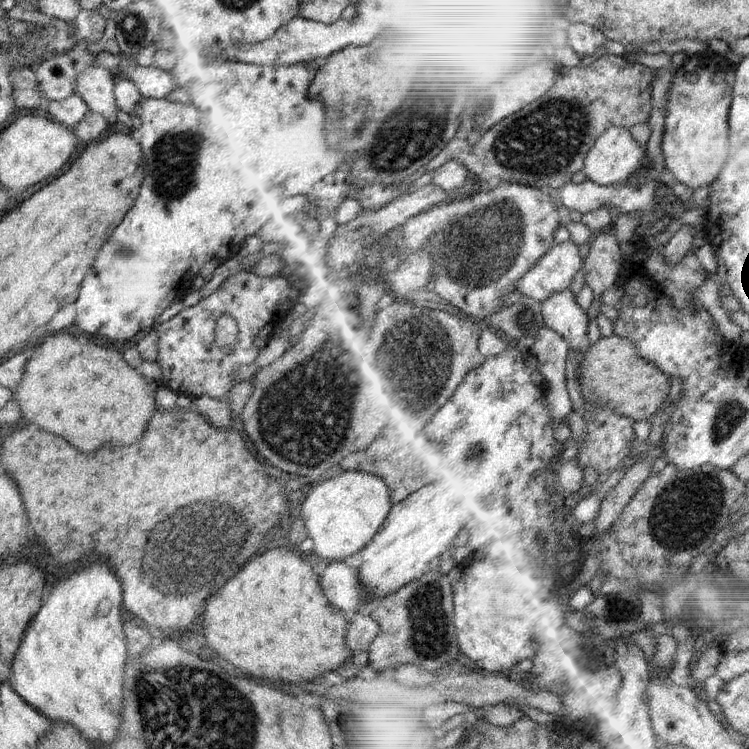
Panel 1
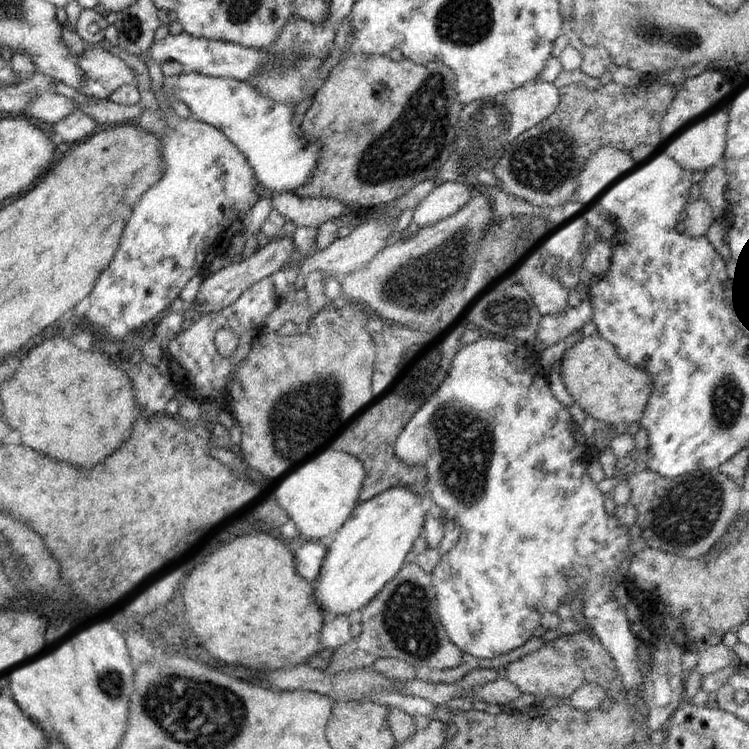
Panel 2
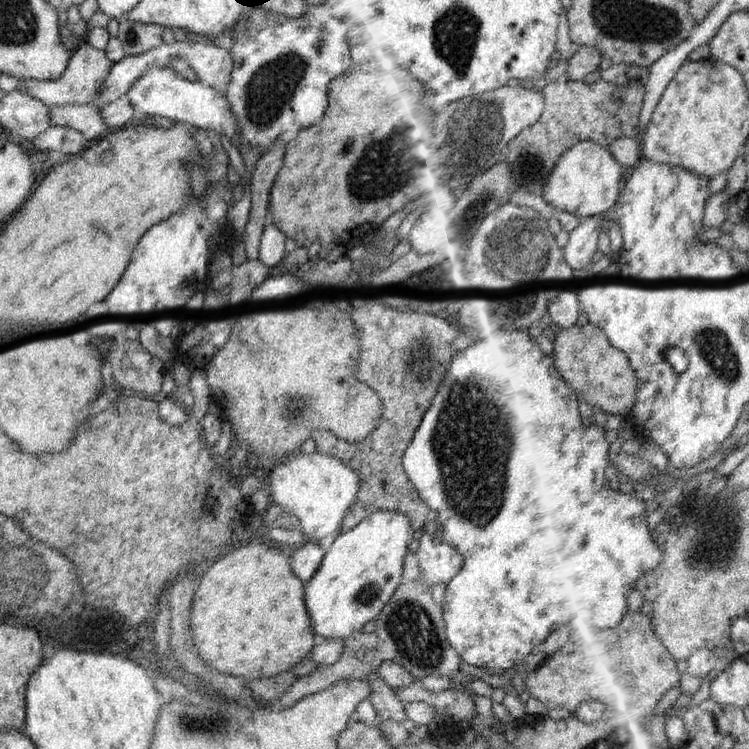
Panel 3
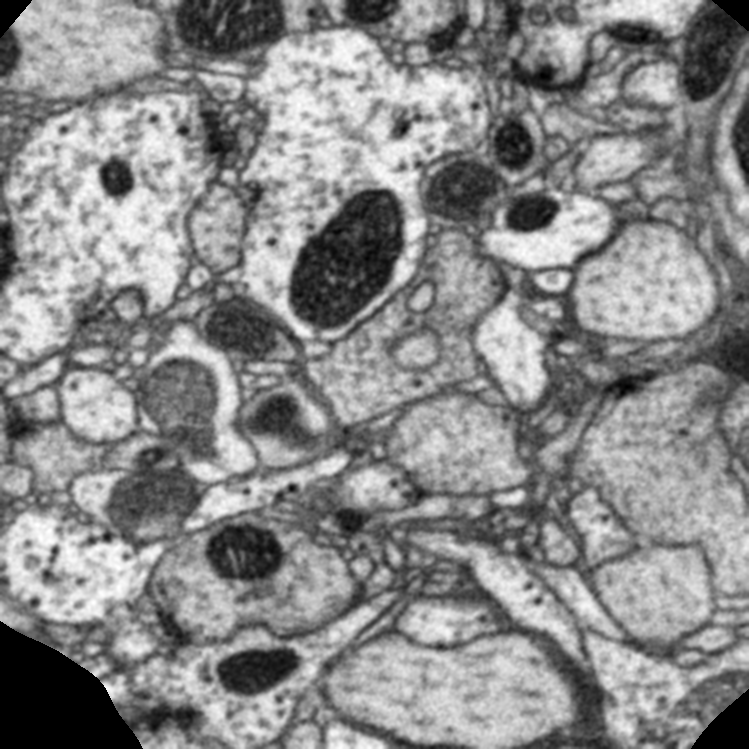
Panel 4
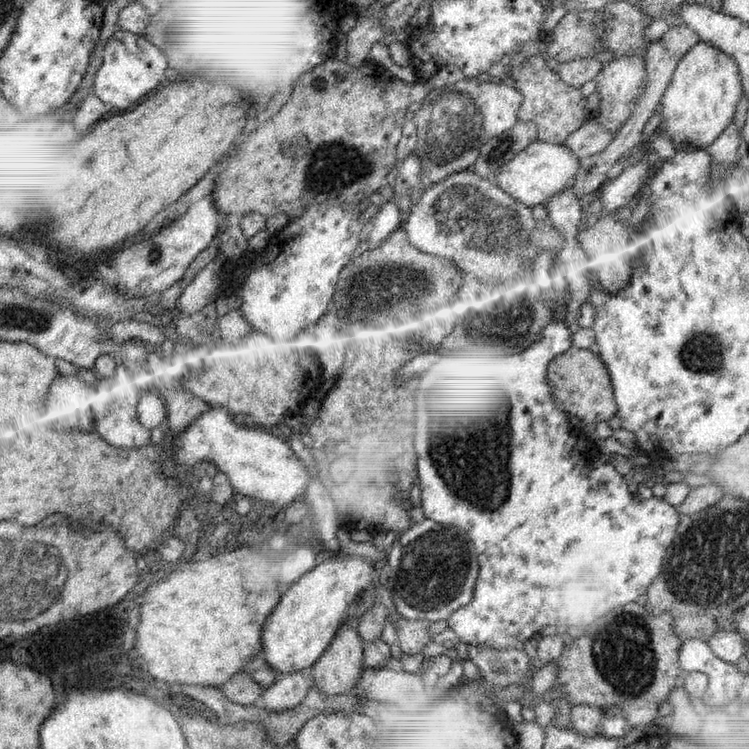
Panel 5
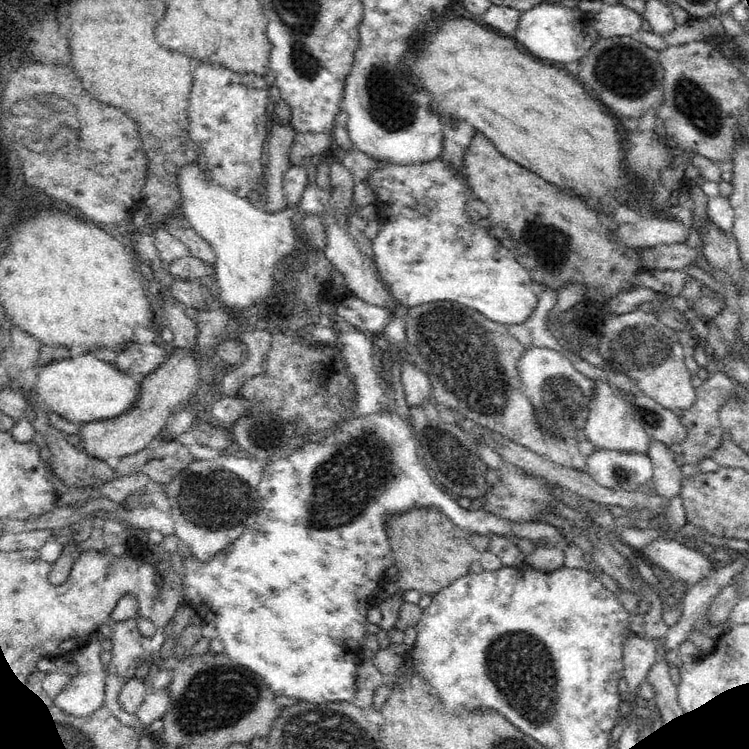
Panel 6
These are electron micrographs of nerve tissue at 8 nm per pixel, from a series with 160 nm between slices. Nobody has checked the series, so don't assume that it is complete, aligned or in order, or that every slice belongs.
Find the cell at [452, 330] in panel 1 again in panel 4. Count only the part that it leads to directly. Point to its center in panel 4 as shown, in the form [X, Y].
[361, 381]

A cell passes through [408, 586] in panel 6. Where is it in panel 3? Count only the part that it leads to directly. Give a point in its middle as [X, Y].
[599, 375]

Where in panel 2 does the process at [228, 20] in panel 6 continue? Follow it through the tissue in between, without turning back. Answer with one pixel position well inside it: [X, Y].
[77, 406]

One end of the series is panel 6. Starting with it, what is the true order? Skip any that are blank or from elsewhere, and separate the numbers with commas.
6, 5, 4, 3, 2, 1

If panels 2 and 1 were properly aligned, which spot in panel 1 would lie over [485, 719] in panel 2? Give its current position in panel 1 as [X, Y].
[493, 730]

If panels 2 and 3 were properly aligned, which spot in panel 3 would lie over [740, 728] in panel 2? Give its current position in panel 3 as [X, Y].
[739, 721]

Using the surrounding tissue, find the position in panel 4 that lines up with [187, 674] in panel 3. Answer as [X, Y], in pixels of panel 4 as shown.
[711, 270]

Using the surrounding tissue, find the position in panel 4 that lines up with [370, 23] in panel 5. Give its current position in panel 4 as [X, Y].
[146, 644]

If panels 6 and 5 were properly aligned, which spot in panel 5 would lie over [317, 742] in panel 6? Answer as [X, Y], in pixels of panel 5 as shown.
[697, 567]

